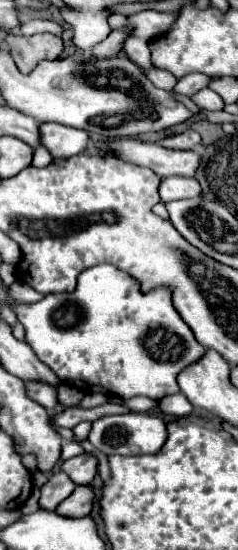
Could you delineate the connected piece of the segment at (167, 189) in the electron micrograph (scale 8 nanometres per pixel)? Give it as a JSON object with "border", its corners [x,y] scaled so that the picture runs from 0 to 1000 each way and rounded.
{"border":[[[702,322],[676,329],[668,340],[685,365],[735,365],[735,362],[811,362],[845,355],[845,336],[828,325],[786,322]]]}

